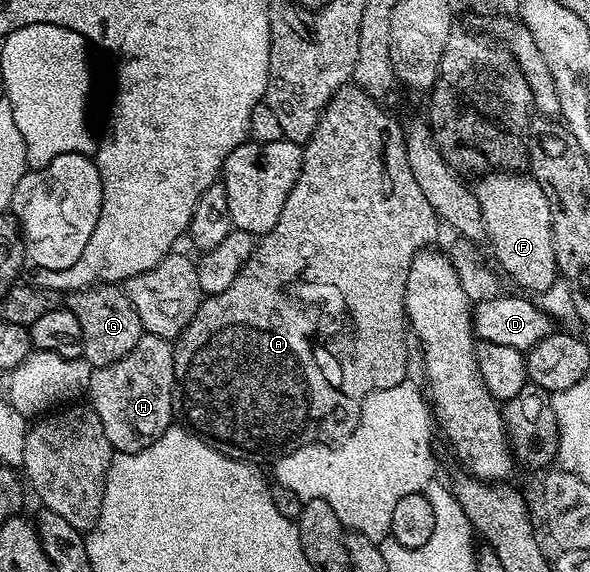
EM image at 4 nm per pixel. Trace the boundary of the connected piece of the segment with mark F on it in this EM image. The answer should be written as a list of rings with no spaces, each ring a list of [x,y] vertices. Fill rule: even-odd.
[[[486,177],[472,190],[479,200],[485,240],[490,241],[503,271],[527,294],[541,295],[551,289],[560,274],[552,243],[552,211],[540,183],[523,177]]]

